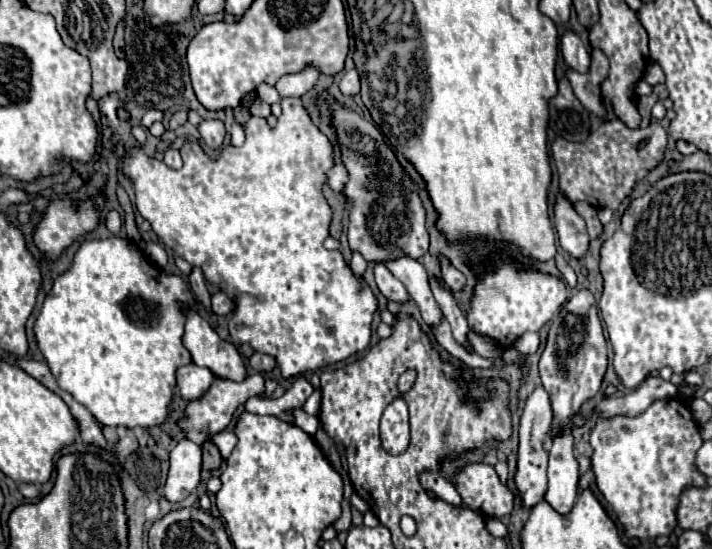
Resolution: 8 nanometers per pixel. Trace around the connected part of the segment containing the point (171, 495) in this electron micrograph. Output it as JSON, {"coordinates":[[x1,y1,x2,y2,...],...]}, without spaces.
{"coordinates":[[183,438,171,450,171,468,165,484,165,498,171,502,185,500,199,484,201,474,201,446]]}

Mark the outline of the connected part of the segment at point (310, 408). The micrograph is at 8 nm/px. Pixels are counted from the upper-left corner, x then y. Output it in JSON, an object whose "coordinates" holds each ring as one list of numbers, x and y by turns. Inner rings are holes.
{"coordinates":[[315,390,315,392,307,398,307,402,305,402,303,410,305,410,307,414,317,416,317,414,319,414,319,408,321,408,321,392,319,392,319,390]]}

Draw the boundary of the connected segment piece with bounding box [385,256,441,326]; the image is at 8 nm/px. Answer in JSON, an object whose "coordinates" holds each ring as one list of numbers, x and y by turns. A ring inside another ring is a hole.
{"coordinates":[[409,256,393,258,393,262,385,262,385,264,393,272,393,276,405,284,409,296,417,302,423,320,429,326,437,324,441,320,441,310,431,294,431,288,427,282,427,270,423,268,423,264]]}

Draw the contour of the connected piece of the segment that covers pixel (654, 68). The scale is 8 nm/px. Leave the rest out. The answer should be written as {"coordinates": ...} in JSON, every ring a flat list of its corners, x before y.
{"coordinates":[[649,62,647,64,647,72,645,72,645,78,643,78,645,82,649,82,651,86,655,86,655,84,659,84,659,82,665,82,665,74,663,74,663,70,655,64,655,62]]}

